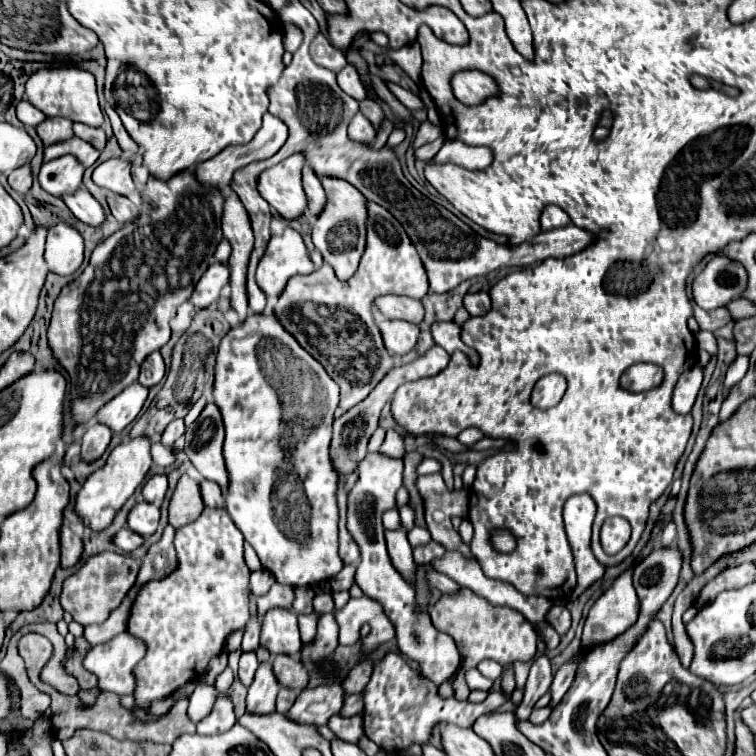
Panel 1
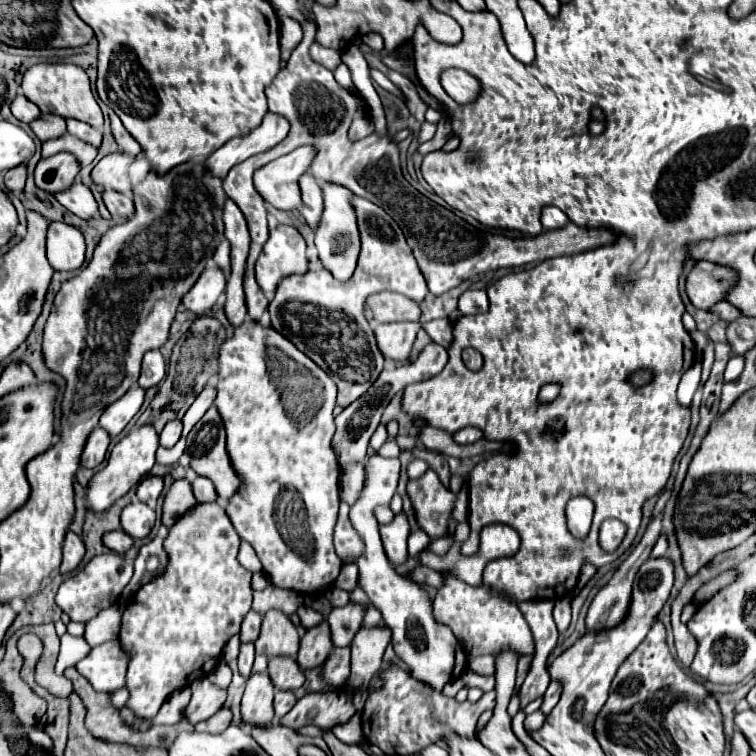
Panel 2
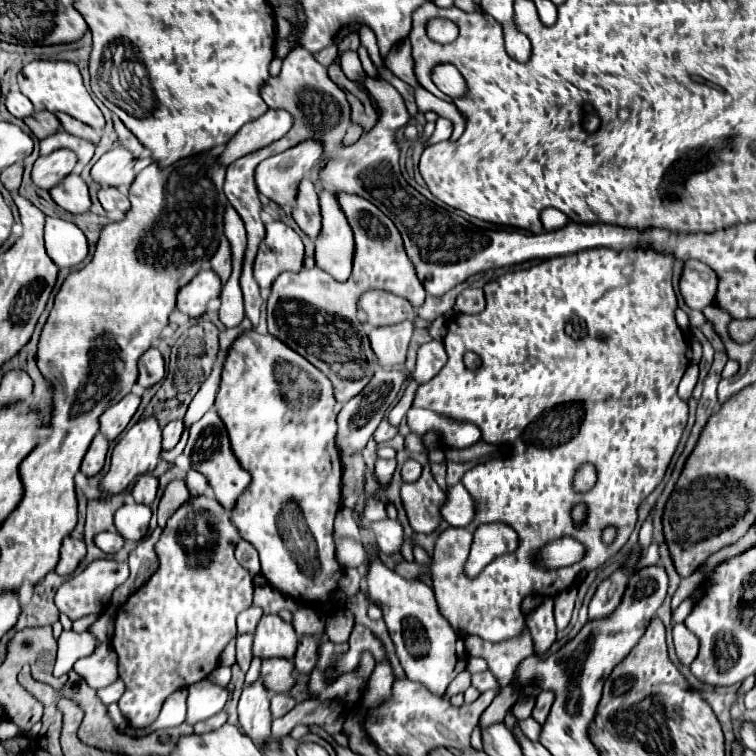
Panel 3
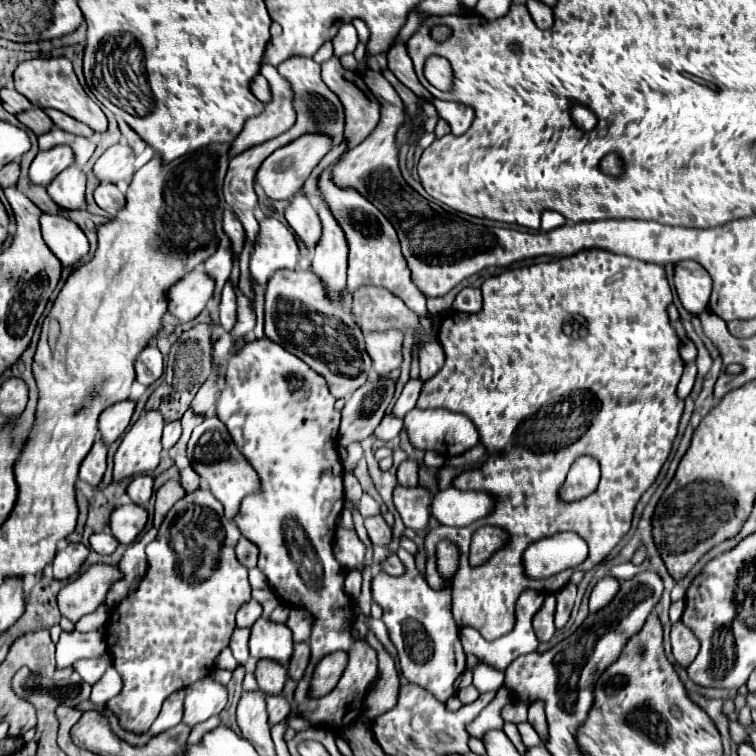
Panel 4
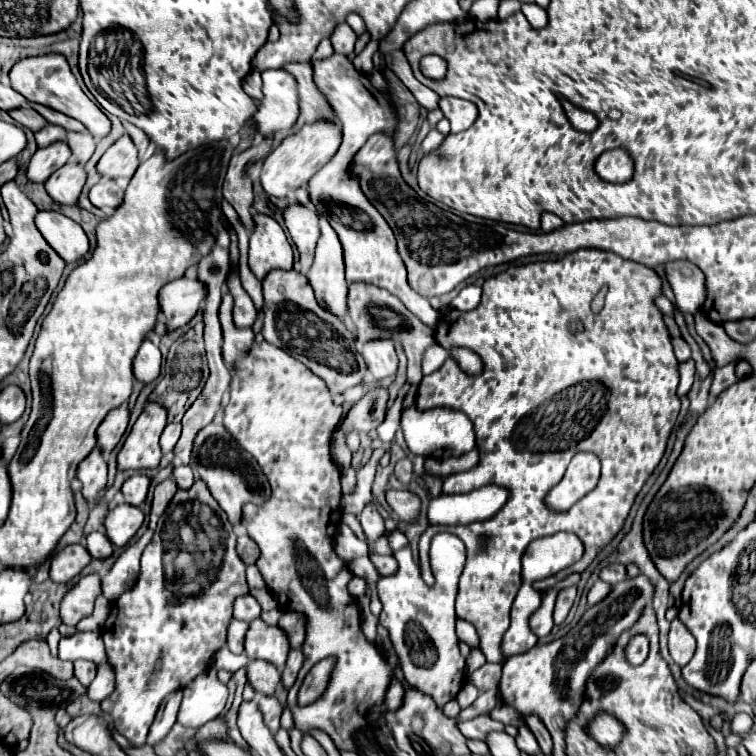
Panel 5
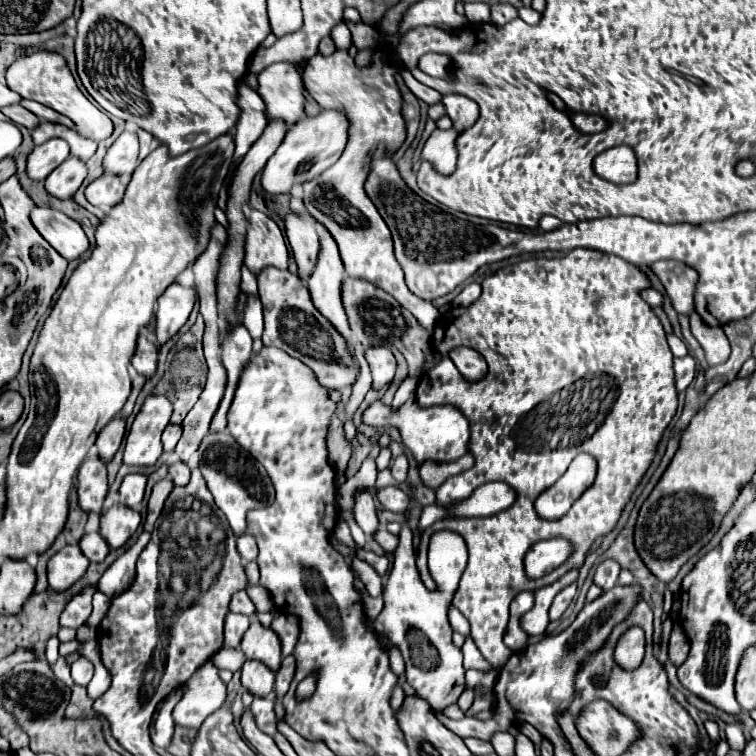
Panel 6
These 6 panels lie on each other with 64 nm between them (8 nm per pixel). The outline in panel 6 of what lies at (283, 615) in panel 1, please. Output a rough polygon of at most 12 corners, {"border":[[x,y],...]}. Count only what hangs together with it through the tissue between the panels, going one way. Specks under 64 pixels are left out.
{"border":[[256,618],[242,636],[246,658],[280,668],[278,636]]}

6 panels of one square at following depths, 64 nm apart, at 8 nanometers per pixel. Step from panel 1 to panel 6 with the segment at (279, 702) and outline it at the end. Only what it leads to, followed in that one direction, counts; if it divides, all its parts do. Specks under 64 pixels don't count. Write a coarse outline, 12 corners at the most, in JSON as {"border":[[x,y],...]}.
{"border":[[254,698],[252,716],[268,736],[276,734],[272,698]]}

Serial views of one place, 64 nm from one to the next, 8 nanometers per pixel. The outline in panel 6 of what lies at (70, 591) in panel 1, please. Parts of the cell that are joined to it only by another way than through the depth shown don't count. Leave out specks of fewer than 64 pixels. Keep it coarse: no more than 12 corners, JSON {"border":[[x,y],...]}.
{"border":[[96,588],[72,596],[60,626],[80,628],[92,612]]}

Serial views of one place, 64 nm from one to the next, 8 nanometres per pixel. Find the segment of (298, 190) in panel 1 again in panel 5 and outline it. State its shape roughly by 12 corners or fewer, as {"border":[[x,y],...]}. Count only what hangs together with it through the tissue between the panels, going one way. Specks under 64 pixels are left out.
{"border":[[340,122],[304,124],[264,160],[260,182],[288,196],[326,166]]}

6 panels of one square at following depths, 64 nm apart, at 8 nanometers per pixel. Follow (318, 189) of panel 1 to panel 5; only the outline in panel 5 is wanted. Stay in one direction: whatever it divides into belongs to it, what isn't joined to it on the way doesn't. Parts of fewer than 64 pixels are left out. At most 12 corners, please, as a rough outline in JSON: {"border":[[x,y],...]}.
{"border":[[300,204],[284,210],[304,270],[320,238],[318,214]]}

